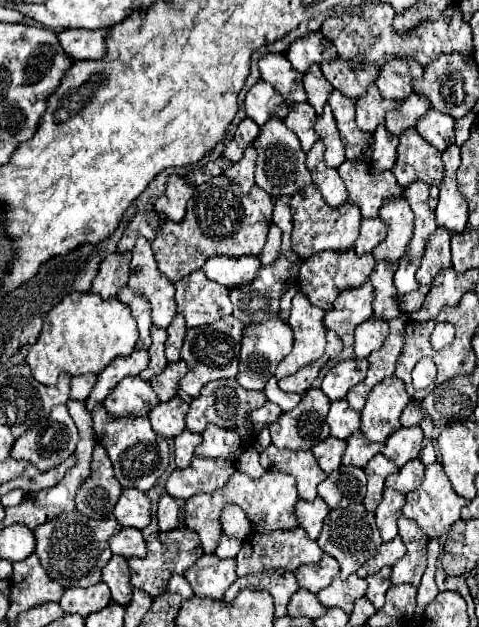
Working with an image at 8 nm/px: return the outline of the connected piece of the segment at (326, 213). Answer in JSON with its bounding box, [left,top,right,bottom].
[290,184,362,260]

